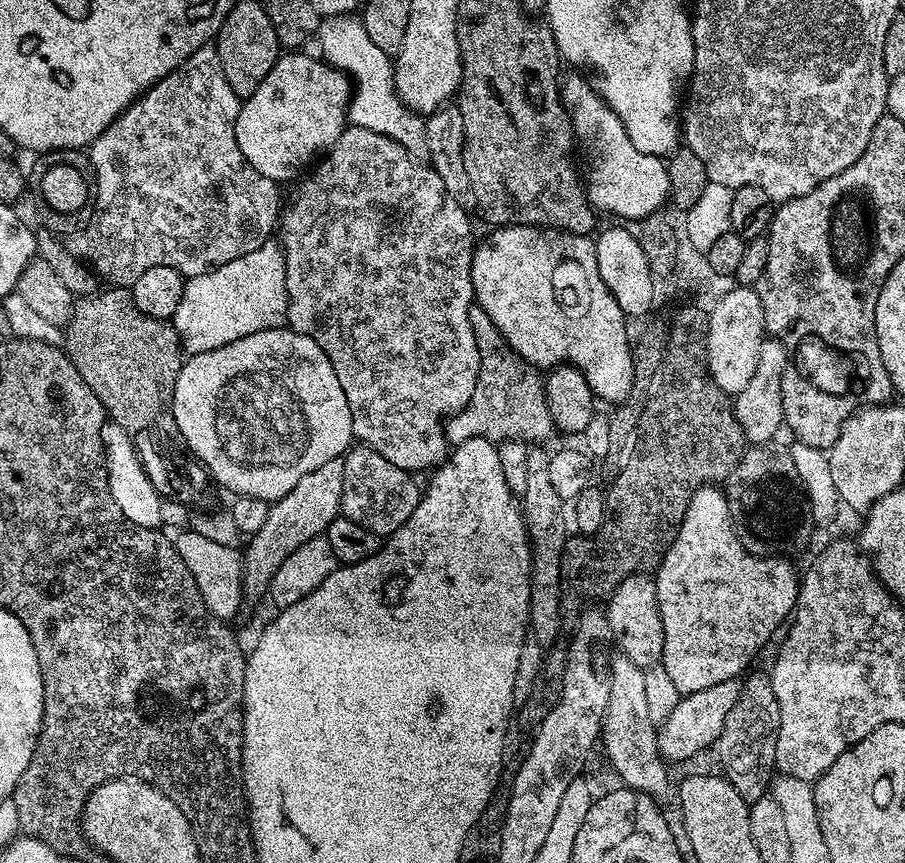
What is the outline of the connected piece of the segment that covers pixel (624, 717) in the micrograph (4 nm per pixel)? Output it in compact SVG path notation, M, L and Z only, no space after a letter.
M613 656L610 674L606 678L607 700L601 724L600 744L604 746L611 766L625 787L660 800L668 792L668 772L657 746L657 729L647 709L644 671L624 656Z

